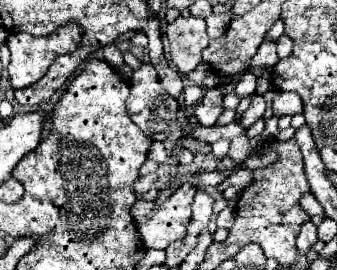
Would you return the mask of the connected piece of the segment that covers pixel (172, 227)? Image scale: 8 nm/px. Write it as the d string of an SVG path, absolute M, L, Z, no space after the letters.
M182 184L154 216L144 216L136 220L140 238L146 248L164 250L174 240L186 236L186 226L192 220L192 200L196 188L192 184Z

